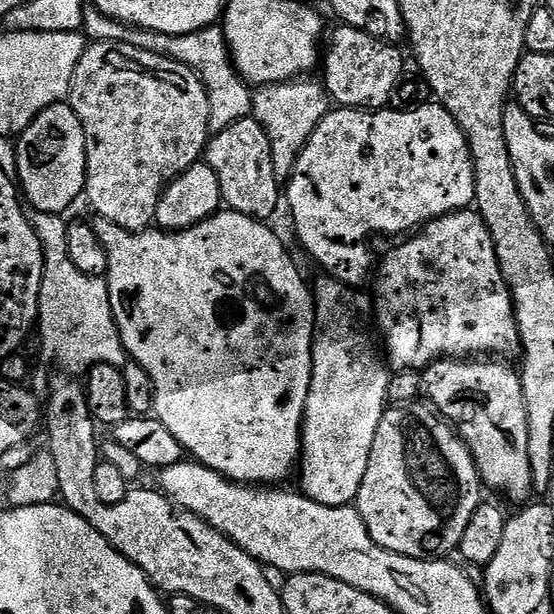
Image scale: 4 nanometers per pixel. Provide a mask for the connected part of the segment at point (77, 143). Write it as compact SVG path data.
M68 103L47 107L16 138L16 180L20 192L38 213L64 214L85 191L85 136Z

